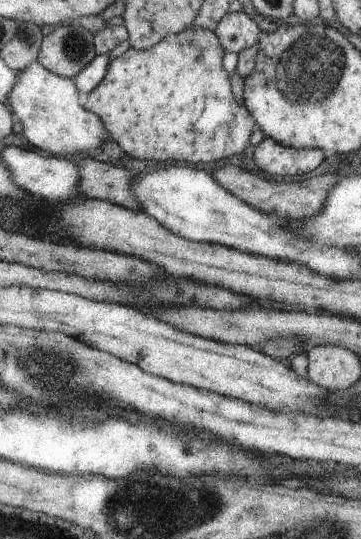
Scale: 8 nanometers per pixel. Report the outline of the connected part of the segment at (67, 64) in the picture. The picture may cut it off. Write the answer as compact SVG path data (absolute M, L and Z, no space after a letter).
M73 21L69 25L59 24L43 38L37 61L49 71L73 79L96 55L94 33Z

